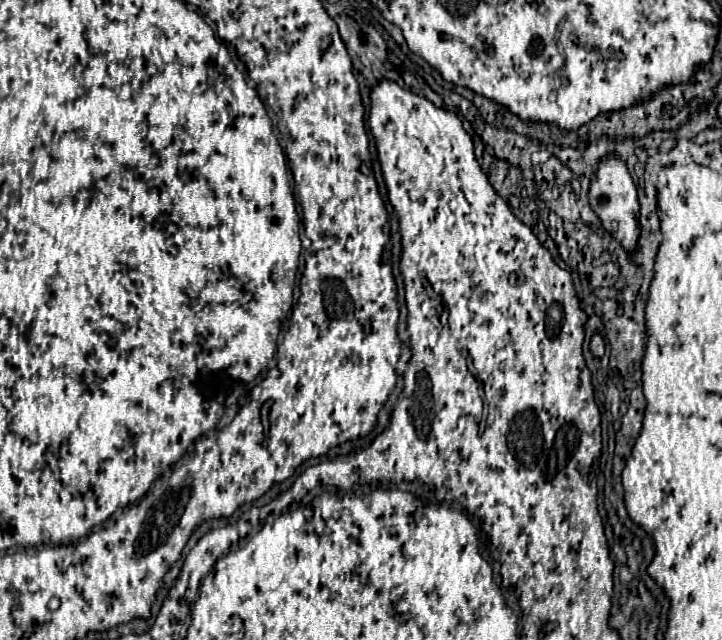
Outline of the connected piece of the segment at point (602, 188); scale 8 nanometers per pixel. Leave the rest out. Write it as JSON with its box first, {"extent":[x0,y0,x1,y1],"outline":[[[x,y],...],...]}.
{"extent":[589,153,639,251],"outline":[[[609,153],[605,157],[601,157],[595,165],[595,177],[591,179],[591,187],[589,187],[589,205],[591,209],[601,217],[603,227],[627,249],[633,251],[635,249],[635,241],[639,237],[639,223],[637,223],[637,215],[639,215],[639,201],[637,201],[637,187],[627,171],[625,161],[621,161],[615,153]]]}

